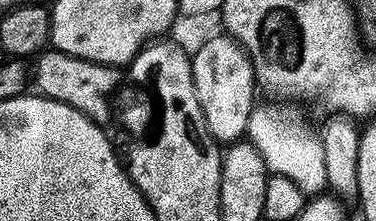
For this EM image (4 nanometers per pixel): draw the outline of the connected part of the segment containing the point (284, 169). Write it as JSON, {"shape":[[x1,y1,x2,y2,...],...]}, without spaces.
{"shape":[[260,102,253,107,251,116,248,117,246,138,253,147,259,149,264,165,271,175,285,176,291,179,306,197,316,197,328,188,321,136,295,108,298,106,273,103]]}

